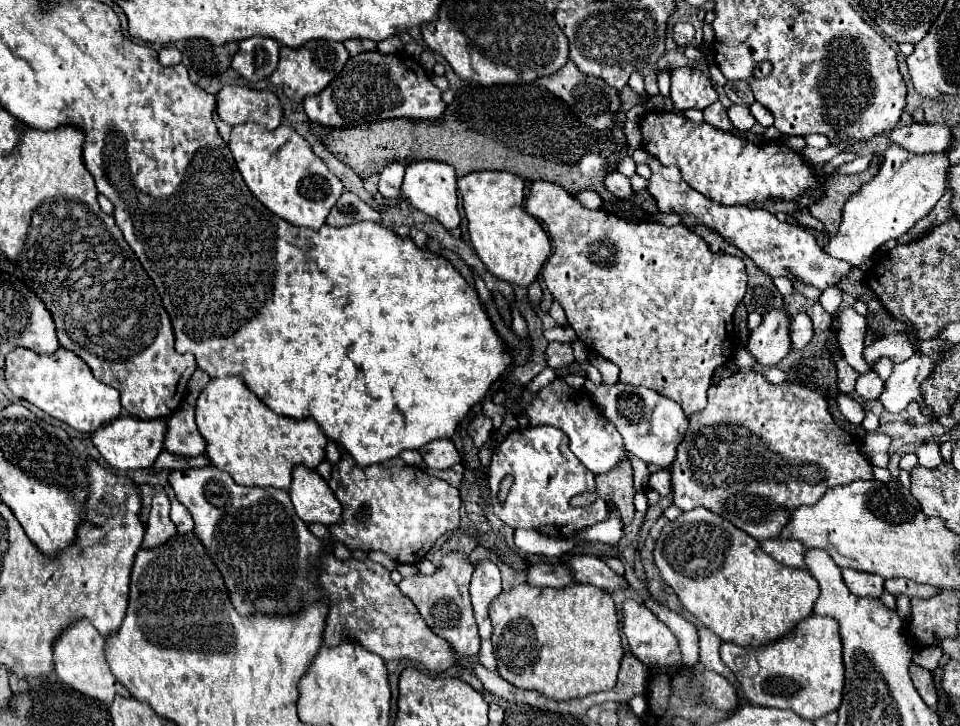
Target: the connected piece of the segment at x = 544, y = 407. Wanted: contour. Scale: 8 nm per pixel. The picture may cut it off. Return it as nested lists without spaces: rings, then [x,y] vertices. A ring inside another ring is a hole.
[[[556,378],[548,386],[544,386],[526,408],[530,426],[556,426],[570,438],[572,454],[592,472],[600,475],[614,470],[620,460],[628,460],[628,450],[624,446],[622,436],[616,426],[606,420],[606,416],[598,410],[598,406],[590,400],[588,394],[574,390],[562,378]]]

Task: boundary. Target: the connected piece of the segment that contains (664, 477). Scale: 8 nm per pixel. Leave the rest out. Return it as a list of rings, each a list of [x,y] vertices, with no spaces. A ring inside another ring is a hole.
[[[666,468],[650,474],[650,488],[654,488],[660,496],[670,494],[670,472]]]

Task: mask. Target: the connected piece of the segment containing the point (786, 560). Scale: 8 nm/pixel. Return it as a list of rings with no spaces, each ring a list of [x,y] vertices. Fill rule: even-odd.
[[[770,538],[760,542],[760,548],[778,560],[784,566],[794,566],[794,568],[806,568],[804,566],[804,552],[806,548],[798,540],[780,540],[780,538]]]

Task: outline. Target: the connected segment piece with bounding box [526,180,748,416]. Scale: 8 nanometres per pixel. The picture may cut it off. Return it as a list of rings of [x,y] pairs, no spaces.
[[[546,180],[532,182],[532,188],[530,188],[530,194],[526,200],[526,212],[532,214],[546,228],[546,232],[552,240],[552,254],[550,254],[550,258],[542,270],[542,278],[544,278],[546,288],[552,292],[552,296],[562,304],[566,318],[568,318],[568,324],[576,330],[578,338],[582,342],[586,342],[586,346],[590,346],[592,350],[602,354],[606,360],[612,360],[620,368],[620,382],[622,384],[652,388],[652,390],[672,398],[674,402],[678,402],[688,416],[702,412],[702,408],[706,408],[706,390],[710,386],[714,372],[734,356],[732,314],[734,314],[736,306],[742,302],[744,292],[746,292],[746,282],[748,282],[748,274],[746,274],[746,266],[744,266],[742,258],[712,252],[708,248],[708,244],[686,226],[670,226],[668,228],[664,224],[656,224],[656,222],[648,222],[648,220],[634,222],[634,220],[616,216],[616,214],[602,210],[602,208],[600,210],[588,210],[588,208],[580,206],[578,200],[570,192],[566,192],[562,186],[558,186],[554,182],[546,182]]]

